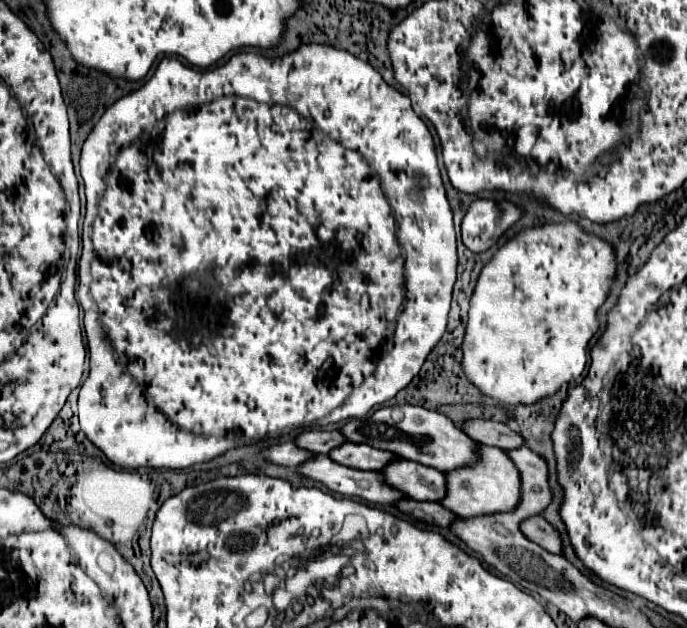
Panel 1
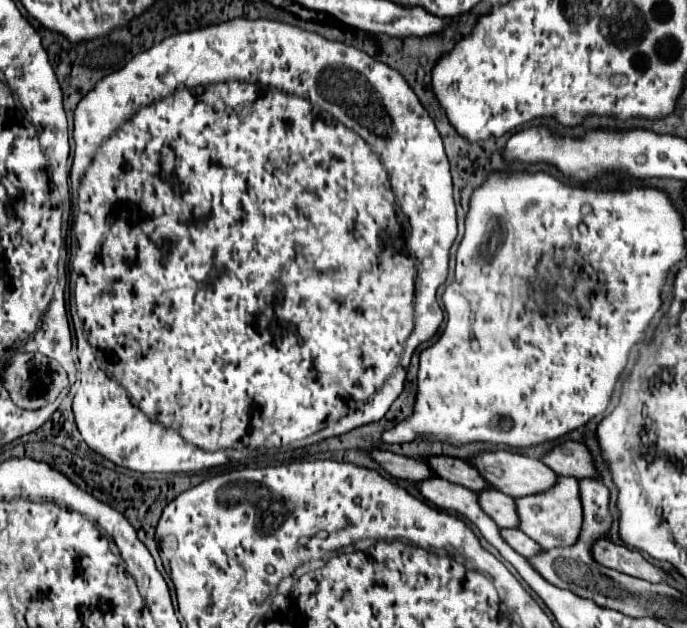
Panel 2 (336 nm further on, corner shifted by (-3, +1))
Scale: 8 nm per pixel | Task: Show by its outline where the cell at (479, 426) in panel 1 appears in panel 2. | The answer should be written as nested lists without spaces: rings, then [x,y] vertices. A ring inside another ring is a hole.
[[[562,442],[554,446],[550,452],[544,454],[542,462],[552,468],[558,476],[572,476],[572,478],[592,478],[594,466],[592,456],[580,442]]]

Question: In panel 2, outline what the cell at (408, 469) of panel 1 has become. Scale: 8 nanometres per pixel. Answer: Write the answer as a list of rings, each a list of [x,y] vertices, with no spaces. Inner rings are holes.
[[[498,490],[478,492],[480,508],[500,526],[500,528],[516,528],[518,516],[514,510],[514,500]]]

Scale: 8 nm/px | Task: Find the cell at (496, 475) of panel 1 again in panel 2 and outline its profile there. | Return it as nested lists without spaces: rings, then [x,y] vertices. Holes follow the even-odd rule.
[[[558,476],[558,484],[550,488],[550,492],[542,492],[538,496],[522,496],[516,498],[516,512],[518,512],[518,530],[538,542],[544,550],[570,546],[576,542],[580,526],[582,526],[582,504],[578,496],[578,480]]]

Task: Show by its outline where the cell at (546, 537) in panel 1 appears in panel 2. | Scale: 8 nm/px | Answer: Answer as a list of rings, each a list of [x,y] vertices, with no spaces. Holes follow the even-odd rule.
[[[606,538],[594,540],[590,552],[592,552],[594,560],[606,568],[612,568],[612,570],[618,570],[618,572],[624,572],[624,574],[630,574],[634,578],[642,578],[648,582],[664,582],[666,580],[662,570],[658,570],[650,562],[646,562],[640,552],[628,550],[626,546],[614,544]]]

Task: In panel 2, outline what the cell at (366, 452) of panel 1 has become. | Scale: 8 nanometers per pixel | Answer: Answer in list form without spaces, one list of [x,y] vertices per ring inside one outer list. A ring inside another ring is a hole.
[[[426,456],[422,460],[426,464],[430,464],[430,468],[434,468],[434,476],[438,476],[438,478],[444,478],[444,480],[454,482],[454,484],[462,484],[462,486],[466,486],[472,492],[488,488],[488,484],[482,480],[478,470],[474,466],[470,466],[468,462],[460,460],[460,458]]]

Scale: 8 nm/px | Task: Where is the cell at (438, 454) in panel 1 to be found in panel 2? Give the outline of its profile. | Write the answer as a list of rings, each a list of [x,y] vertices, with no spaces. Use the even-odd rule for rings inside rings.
[[[484,450],[484,452],[468,458],[468,462],[474,464],[474,468],[478,468],[478,472],[482,472],[482,478],[494,490],[500,490],[512,498],[544,492],[556,482],[556,474],[546,464],[542,464],[540,460],[528,458],[528,456],[522,456],[522,454],[514,454],[510,450]]]

